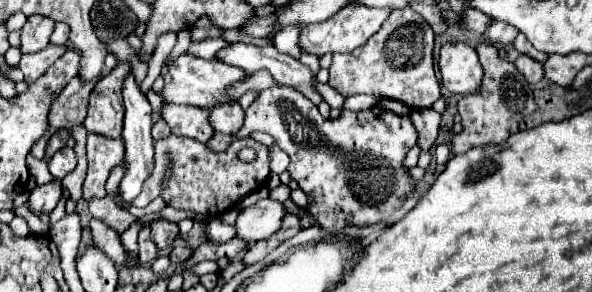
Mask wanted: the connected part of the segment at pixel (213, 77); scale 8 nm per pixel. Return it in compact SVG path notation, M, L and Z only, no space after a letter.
M189 54L177 56L169 62L171 82L163 86L159 96L165 104L185 104L185 106L199 106L199 108L213 108L227 98L227 86L235 84L237 80L245 78L245 72L237 66L229 66L217 60L203 60Z

